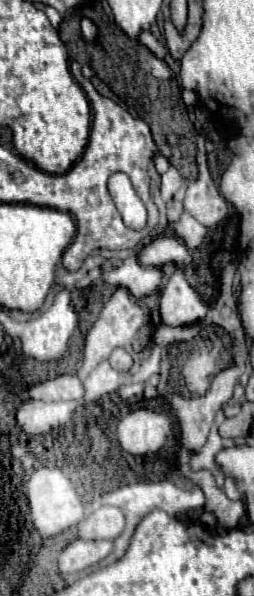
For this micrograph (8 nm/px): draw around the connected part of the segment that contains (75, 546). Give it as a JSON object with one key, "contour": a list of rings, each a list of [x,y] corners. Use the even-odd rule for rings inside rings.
{"contour":[[[75,540],[61,552],[59,570],[61,570],[61,574],[81,572],[81,570],[101,562],[103,558],[107,558],[111,552],[113,552],[111,540],[93,540],[93,542]]]}

